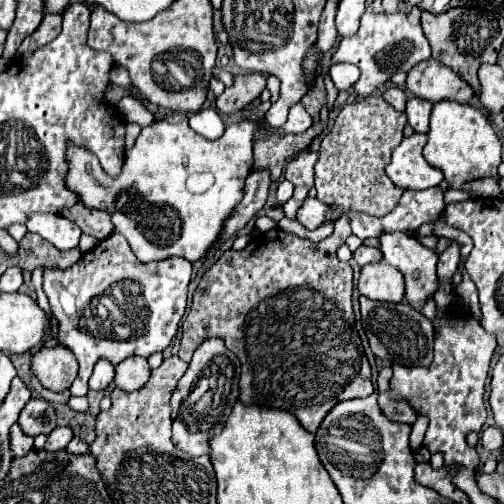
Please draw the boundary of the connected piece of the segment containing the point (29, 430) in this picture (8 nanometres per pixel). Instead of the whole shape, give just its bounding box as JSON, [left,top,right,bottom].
[18,397,56,437]

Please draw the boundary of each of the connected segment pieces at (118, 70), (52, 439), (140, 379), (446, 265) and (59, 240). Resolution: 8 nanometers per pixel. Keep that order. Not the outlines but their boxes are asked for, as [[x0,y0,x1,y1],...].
[[108,67,130,87],[44,427,74,451],[114,357,150,391],[438,243,460,283],[26,213,82,251]]

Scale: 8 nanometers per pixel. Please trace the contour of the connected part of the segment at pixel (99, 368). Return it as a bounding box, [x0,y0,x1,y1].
[90,359,114,389]

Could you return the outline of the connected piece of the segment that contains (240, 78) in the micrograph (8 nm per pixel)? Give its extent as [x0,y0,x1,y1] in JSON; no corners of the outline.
[216,73,266,115]

